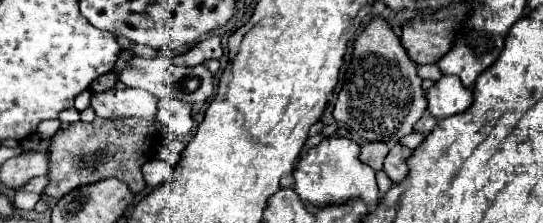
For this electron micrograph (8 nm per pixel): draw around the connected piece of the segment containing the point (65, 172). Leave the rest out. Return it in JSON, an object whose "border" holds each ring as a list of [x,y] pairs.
{"border":[[[96,118],[90,124],[74,122],[66,130],[58,130],[52,138],[48,150],[48,176],[50,184],[44,190],[46,198],[58,200],[72,192],[74,188],[94,184],[106,178],[118,178],[128,184],[134,194],[144,190],[144,178],[140,166],[152,156],[154,144],[158,142],[160,130],[156,128],[158,120],[102,120]]]}

